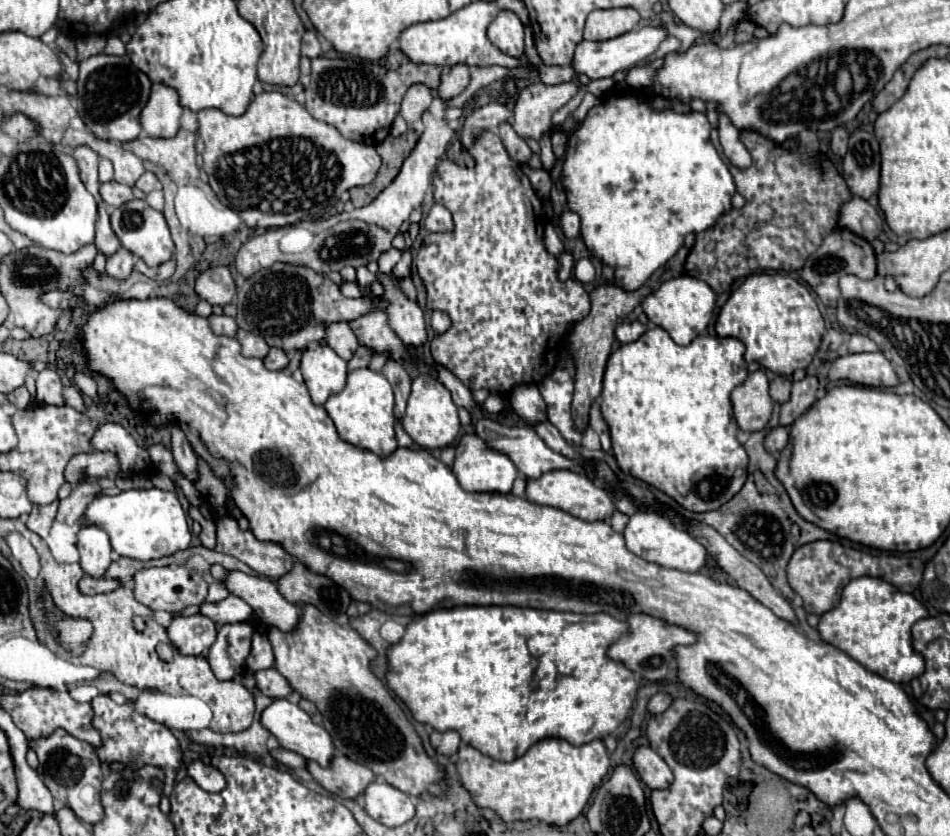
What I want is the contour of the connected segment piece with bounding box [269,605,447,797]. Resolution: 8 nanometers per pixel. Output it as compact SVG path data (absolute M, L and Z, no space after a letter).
M301 605L297 629L293 633L271 629L269 641L275 651L275 669L285 675L301 697L317 705L323 715L323 727L333 735L337 751L369 767L411 797L429 793L433 785L445 785L445 767L427 755L413 723L395 703L385 683L371 671L369 665L377 651L353 627L335 623L317 607Z

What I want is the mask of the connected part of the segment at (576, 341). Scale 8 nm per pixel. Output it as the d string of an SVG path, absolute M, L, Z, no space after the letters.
M601 285L597 289L593 289L593 293L591 293L591 313L585 319L581 319L569 333L569 349L575 357L575 367L577 367L571 411L573 411L575 427L579 431L587 429L589 407L595 401L595 397L601 393L605 365L607 365L607 359L611 355L611 345L615 341L613 331L643 301L643 297L645 297L645 287L637 289L637 291L625 291L619 285Z

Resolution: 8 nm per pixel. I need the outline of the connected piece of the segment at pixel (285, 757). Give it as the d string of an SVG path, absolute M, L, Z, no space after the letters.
M285 749L273 751L273 757L275 757L279 763L283 763L285 767L293 769L293 771L303 771L305 765L307 765L307 759L305 759L305 757L297 755L297 753L293 753L293 751L285 751Z

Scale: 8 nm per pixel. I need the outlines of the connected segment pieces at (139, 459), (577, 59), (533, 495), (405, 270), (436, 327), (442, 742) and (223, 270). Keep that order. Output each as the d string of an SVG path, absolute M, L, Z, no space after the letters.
M105 423L93 435L97 451L111 451L117 455L121 471L127 475L143 475L151 469L149 453L141 449L135 439L117 423Z
M641 27L633 29L629 33L623 33L615 39L607 41L581 41L575 47L575 57L573 57L573 67L577 73L585 73L589 79L603 79L603 77L613 77L617 71L627 71L639 63L643 63L665 39L665 29L663 27Z
M565 469L549 471L541 479L531 479L527 483L527 499L533 503L545 503L549 507L563 509L563 511L571 513L573 517L579 517L579 519L589 521L589 523L607 521L617 511L613 505L613 499L609 497L607 491L595 487L585 475L579 475L575 471L565 471Z
M405 251L405 253L403 253L403 257L401 257L401 261L393 267L391 277L393 277L395 281L411 277L411 253L409 253L409 251Z
M433 311L433 315L431 315L431 327L433 327L433 331L437 331L437 333L445 333L445 331L451 327L449 315L443 313L443 311Z
M433 731L431 733L431 745L435 747L437 753L441 755L455 755L459 749L461 737L457 731Z
M209 267L197 277L195 291L201 299L209 301L211 305L225 307L233 303L237 295L237 285L227 267Z

